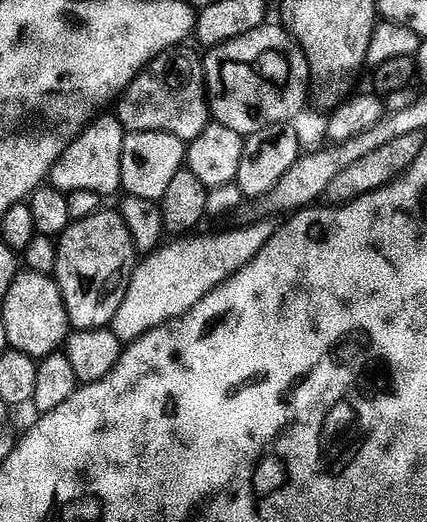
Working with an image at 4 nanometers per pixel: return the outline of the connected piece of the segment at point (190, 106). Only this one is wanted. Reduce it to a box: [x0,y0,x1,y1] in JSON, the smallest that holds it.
[118,49,210,141]

